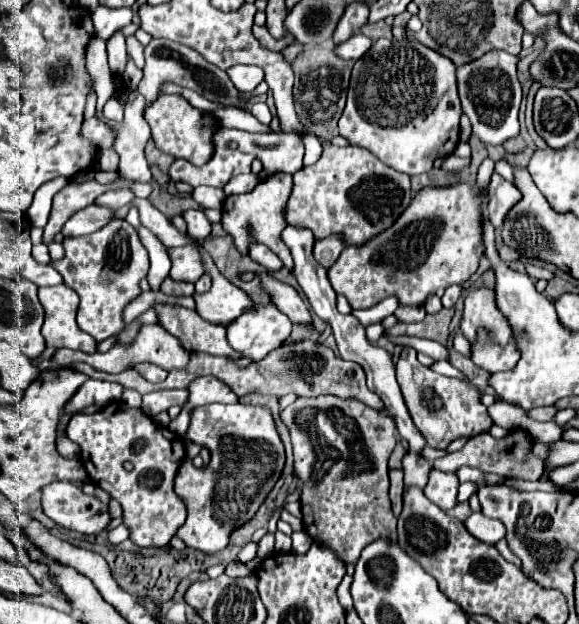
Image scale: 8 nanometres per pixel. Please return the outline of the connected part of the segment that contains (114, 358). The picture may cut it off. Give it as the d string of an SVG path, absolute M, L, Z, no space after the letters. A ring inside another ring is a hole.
M153 324L153 326L143 326L131 344L115 344L107 352L87 354L85 364L91 364L95 370L103 370L103 372L109 372L109 374L119 374L125 368L131 368L139 362L155 362L165 370L183 370L183 366L187 366L189 358L191 358L191 354L181 346L181 342L175 336L171 336L159 324Z

